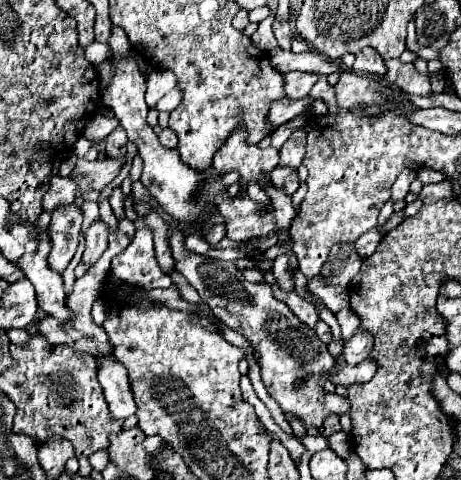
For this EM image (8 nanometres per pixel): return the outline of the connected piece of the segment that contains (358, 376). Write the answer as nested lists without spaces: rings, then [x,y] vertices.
[[[363,360],[355,366],[345,366],[337,376],[333,376],[333,384],[341,384],[345,388],[349,388],[351,384],[363,384],[363,382],[369,382],[373,378],[377,370],[377,364],[375,360]]]

